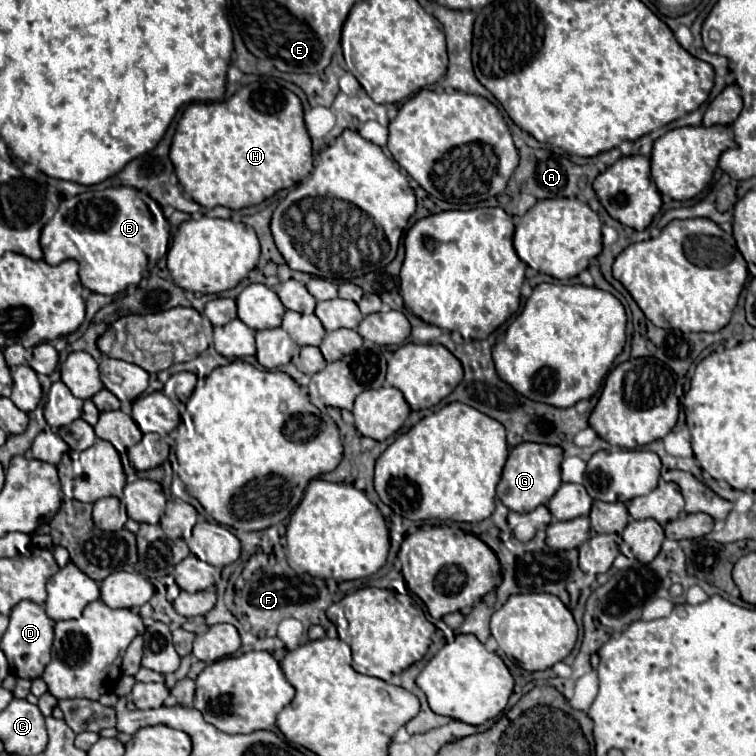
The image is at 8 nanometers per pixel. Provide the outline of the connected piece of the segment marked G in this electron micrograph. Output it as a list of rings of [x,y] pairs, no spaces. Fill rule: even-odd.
[[[522,442],[510,448],[508,462],[504,466],[502,480],[498,484],[498,498],[504,506],[514,512],[532,512],[540,504],[548,504],[550,498],[560,488],[560,464],[562,464],[562,450],[558,446],[538,444],[538,442]]]

